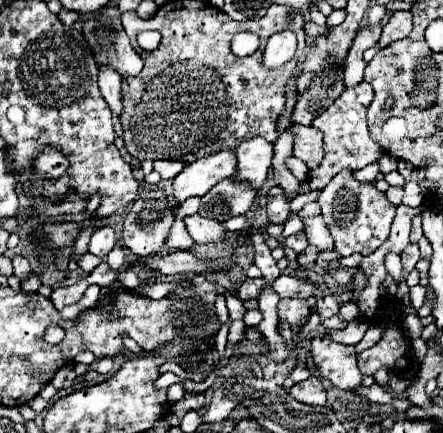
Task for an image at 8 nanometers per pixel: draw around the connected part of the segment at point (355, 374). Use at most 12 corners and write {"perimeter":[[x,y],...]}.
{"perimeter":[[311,341],[311,355],[319,375],[339,389],[361,385],[355,347]]}

